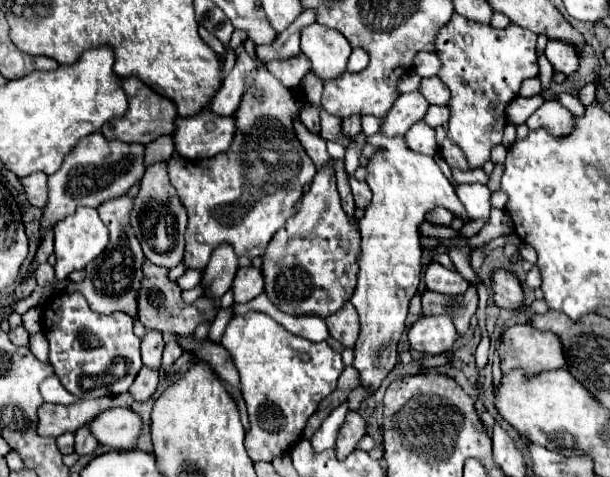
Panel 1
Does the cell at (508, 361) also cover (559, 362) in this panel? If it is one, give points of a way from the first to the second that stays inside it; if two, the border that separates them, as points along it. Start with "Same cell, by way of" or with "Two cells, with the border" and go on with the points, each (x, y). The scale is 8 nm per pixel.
Same cell, by way of (533, 358)

